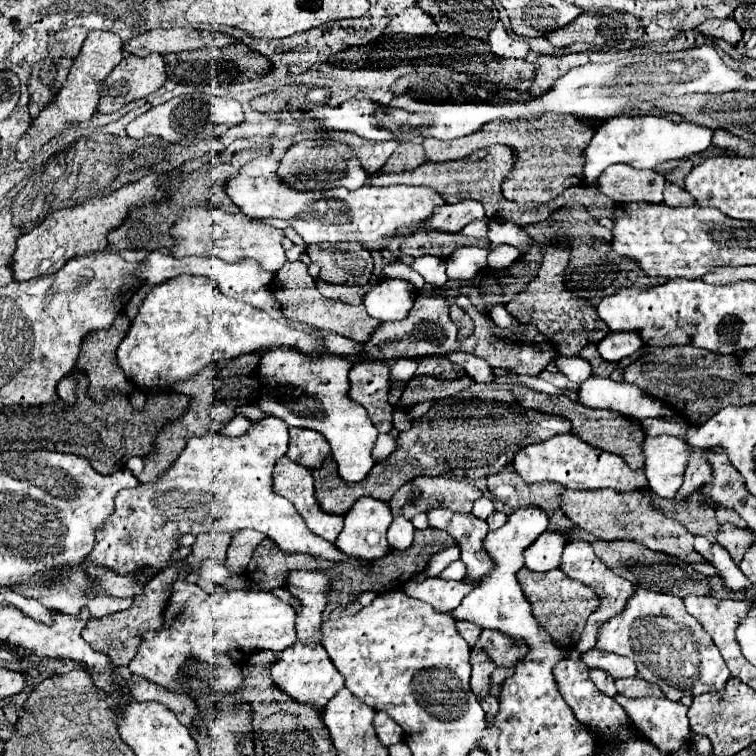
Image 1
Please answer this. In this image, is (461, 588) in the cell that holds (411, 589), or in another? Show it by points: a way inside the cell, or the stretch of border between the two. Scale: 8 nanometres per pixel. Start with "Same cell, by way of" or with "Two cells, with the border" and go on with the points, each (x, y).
Same cell, by way of (453, 595)

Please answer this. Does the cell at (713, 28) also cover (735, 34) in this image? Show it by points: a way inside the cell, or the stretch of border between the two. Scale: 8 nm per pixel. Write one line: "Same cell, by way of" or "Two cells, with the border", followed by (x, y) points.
Same cell, by way of (712, 29)

